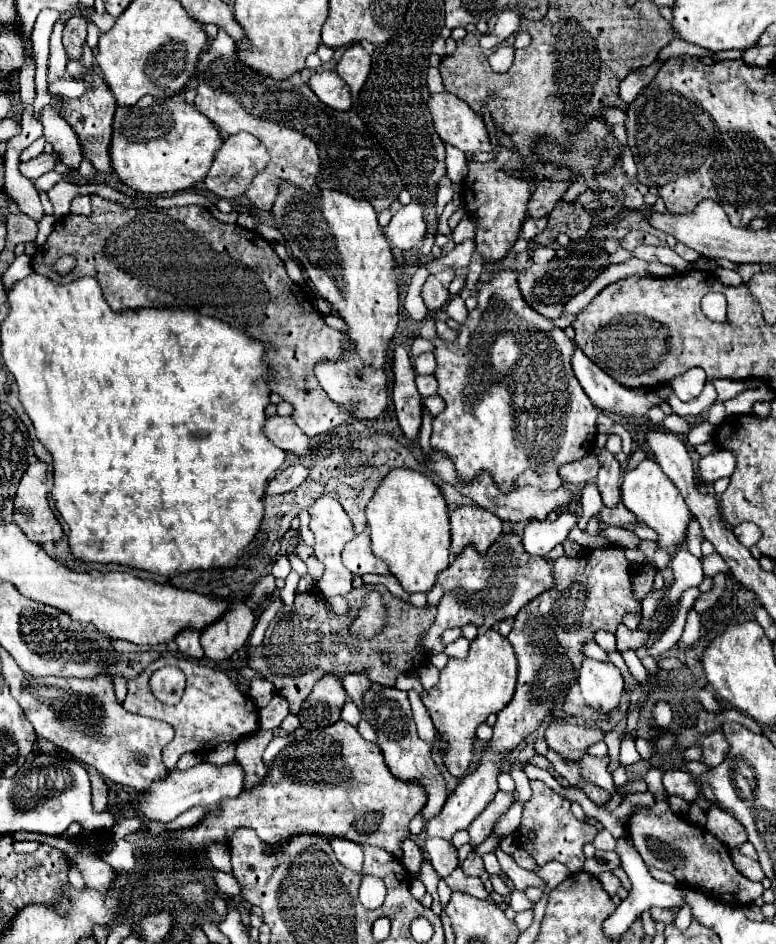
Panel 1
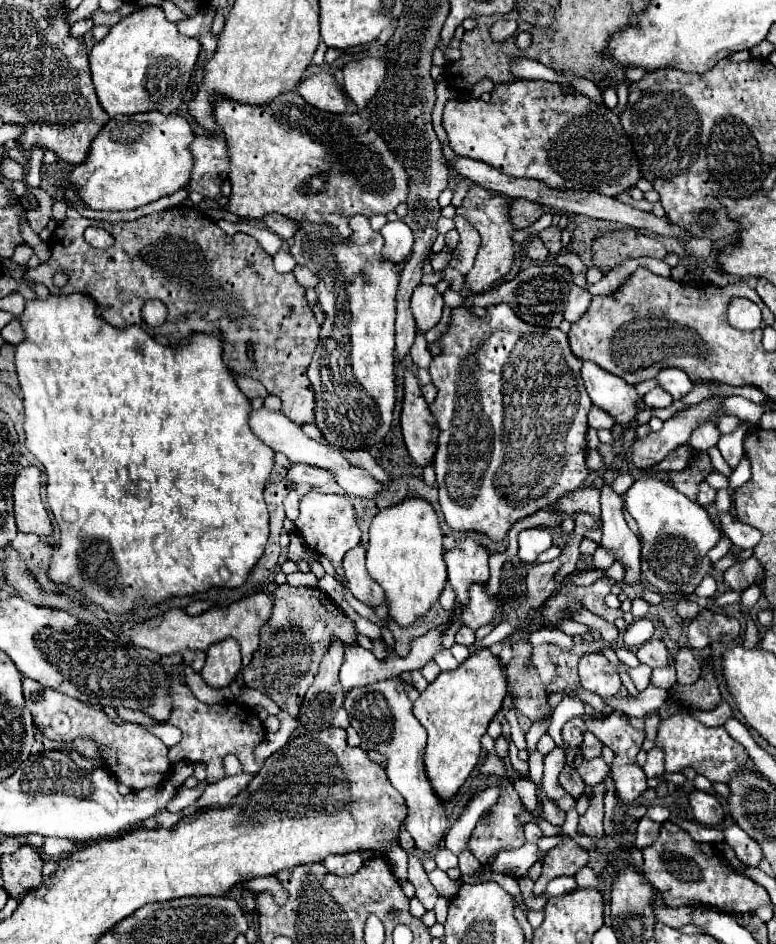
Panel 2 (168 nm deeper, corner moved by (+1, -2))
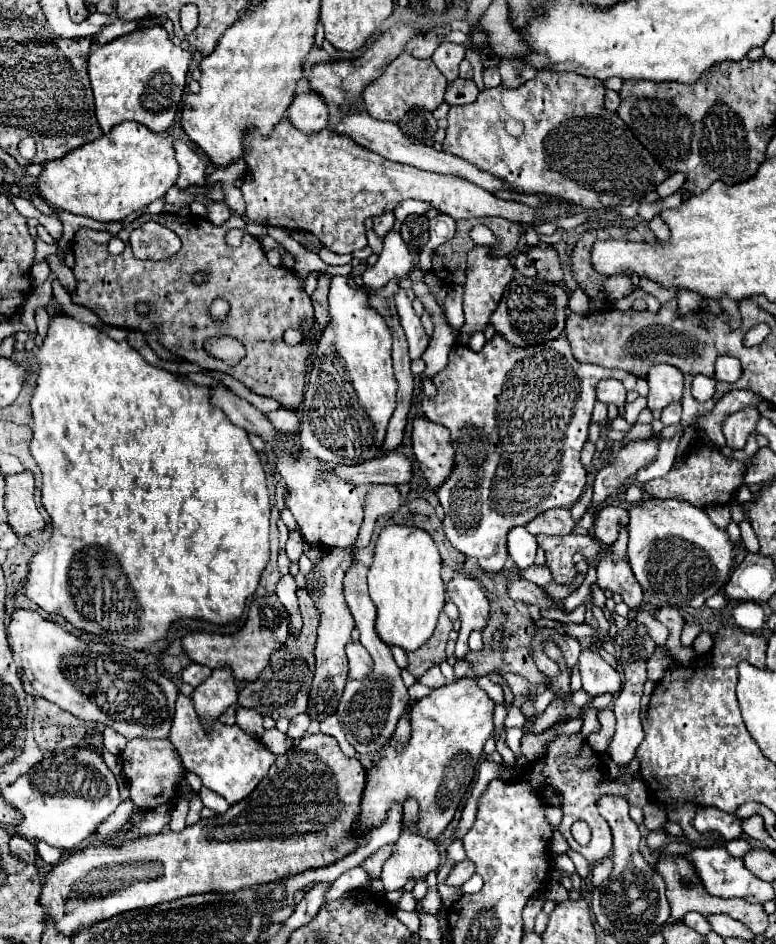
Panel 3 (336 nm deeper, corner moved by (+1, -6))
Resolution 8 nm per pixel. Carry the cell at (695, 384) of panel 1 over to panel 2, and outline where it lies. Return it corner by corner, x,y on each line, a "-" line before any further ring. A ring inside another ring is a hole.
665,368
665,370
661,370
661,374
657,374
657,382
659,382
659,386
663,390
667,390
673,396
673,400
681,400
695,386
693,380
685,372
681,372
677,368

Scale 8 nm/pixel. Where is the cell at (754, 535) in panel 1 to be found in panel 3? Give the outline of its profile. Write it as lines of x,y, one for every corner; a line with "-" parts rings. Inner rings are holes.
727,504
707,506
705,512
707,512
707,516
709,516
719,528
727,528
727,524
729,524
729,520
731,520
731,512
729,512
729,506
727,506

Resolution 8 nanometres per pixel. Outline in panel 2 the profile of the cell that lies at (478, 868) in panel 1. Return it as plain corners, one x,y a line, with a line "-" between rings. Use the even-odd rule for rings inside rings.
469,850
459,854
459,870
463,876
471,876
471,874
479,872
481,868
483,868
483,864
477,862
477,858
473,858
473,854

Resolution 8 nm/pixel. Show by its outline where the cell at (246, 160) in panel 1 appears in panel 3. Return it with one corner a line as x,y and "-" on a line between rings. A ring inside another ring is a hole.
175,140
173,148
175,148
177,162
181,166
175,186
181,190
185,190
189,186
203,186
207,164
201,160
201,154
197,150
191,150
191,146
181,140

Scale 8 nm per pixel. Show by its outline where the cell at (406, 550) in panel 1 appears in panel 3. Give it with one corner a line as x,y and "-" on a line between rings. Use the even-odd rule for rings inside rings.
385,526
379,534
373,564
369,568
369,594
377,606
377,636
387,646
399,646
405,652
413,652
425,644
445,606
441,558
433,538
419,528

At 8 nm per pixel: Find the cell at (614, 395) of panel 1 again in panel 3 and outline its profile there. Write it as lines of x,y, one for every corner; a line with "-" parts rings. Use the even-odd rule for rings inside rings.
601,380
597,384
597,398
605,404
615,404
617,408
625,406
625,388
619,380

